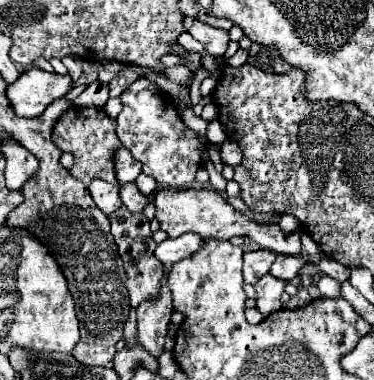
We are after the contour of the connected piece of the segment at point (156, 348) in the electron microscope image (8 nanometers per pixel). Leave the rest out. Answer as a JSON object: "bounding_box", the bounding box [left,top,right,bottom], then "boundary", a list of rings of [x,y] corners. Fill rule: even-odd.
{"bounding_box":[136,278,172,356],"boundary":[[[166,278],[162,280],[162,296],[154,304],[142,304],[138,314],[138,336],[136,344],[142,346],[150,356],[160,356],[164,350],[164,338],[168,322],[172,316],[172,294],[166,288]]]}

